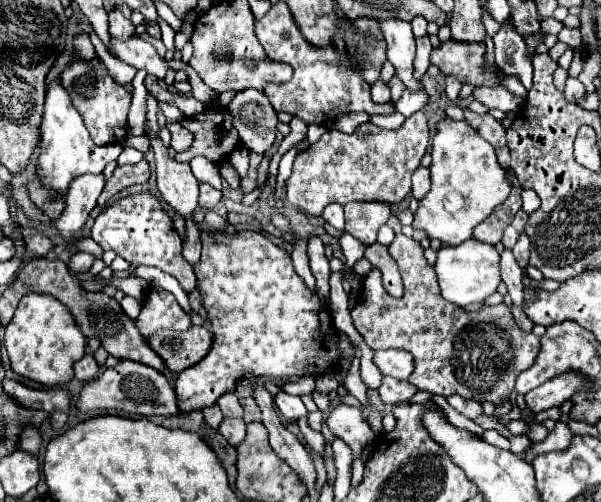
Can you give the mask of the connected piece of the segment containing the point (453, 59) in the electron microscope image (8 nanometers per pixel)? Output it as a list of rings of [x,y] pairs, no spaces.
[[[443,42],[433,50],[431,64],[435,64],[445,76],[457,76],[461,84],[501,86],[505,80],[505,74],[501,74],[497,66],[485,66],[485,42]]]

